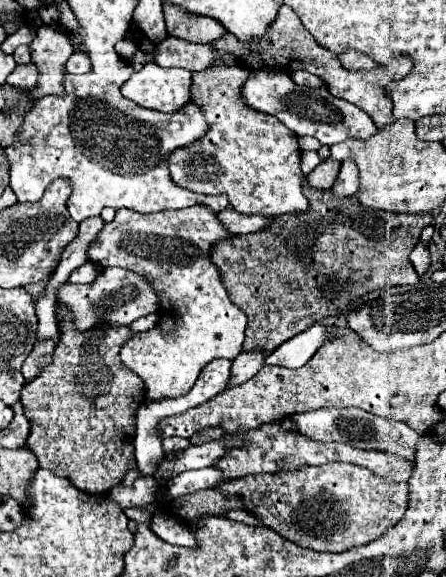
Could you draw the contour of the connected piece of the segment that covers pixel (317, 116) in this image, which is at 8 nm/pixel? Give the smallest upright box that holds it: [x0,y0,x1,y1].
[240,71,376,145]

